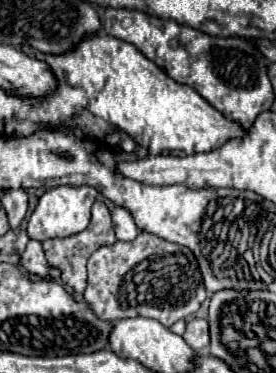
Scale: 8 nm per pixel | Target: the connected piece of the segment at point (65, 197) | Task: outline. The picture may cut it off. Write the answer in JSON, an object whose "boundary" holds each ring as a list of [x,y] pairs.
{"boundary":[[[55,186],[49,188],[41,198],[35,208],[35,212],[29,218],[27,224],[27,234],[29,238],[35,238],[39,242],[55,236],[71,236],[87,228],[89,218],[91,218],[91,206],[97,200],[97,190],[91,186]]]}

